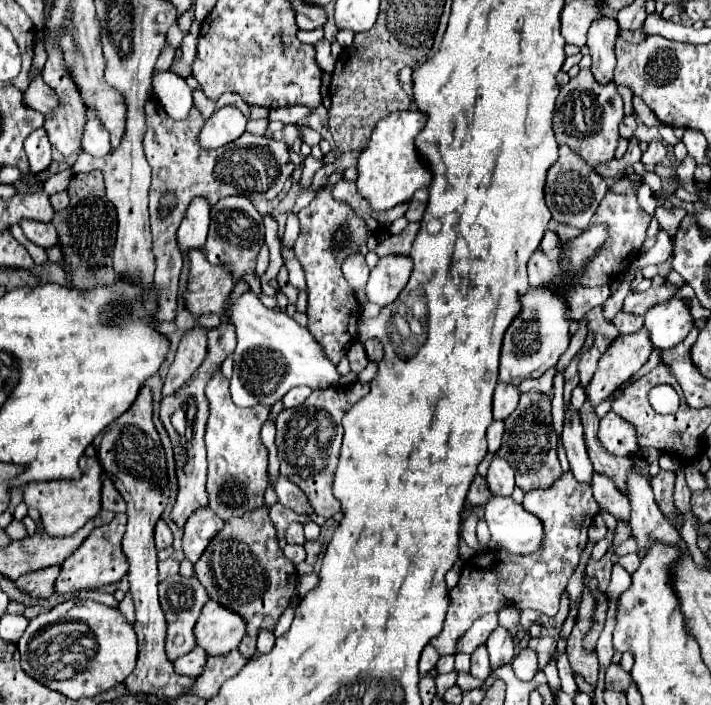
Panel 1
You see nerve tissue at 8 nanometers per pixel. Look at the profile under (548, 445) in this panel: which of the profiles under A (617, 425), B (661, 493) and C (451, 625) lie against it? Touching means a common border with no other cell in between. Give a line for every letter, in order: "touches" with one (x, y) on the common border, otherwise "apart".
A: apart
B: apart
C: touches (553, 481)

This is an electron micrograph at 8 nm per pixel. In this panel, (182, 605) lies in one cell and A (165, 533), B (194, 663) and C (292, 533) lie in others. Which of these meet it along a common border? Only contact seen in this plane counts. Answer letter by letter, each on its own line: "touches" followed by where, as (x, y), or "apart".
A: apart
B: touches (185, 653)
C: apart

